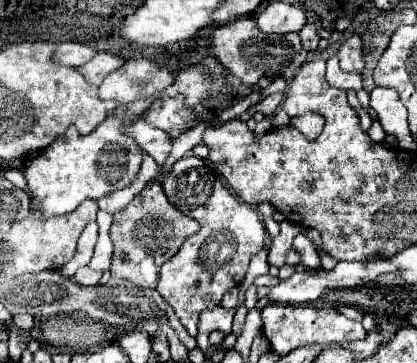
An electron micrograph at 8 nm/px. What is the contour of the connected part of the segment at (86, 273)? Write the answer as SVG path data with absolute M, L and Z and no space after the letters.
M83 266L77 270L75 274L75 280L79 280L79 284L85 284L85 286L91 286L91 284L97 284L101 280L101 272L89 268L89 266Z

